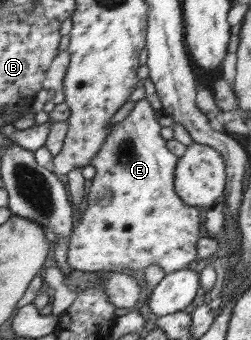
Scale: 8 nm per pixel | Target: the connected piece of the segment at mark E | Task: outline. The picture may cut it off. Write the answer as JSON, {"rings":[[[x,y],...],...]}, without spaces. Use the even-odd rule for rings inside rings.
{"rings":[[[145,100],[136,102],[134,108],[132,108],[132,112],[130,112],[124,120],[111,126],[105,141],[102,143],[102,146],[99,148],[94,158],[90,161],[90,165],[96,169],[96,175],[92,179],[92,185],[86,196],[87,204],[86,210],[84,210],[84,214],[82,214],[82,220],[80,220],[78,226],[73,228],[73,233],[69,240],[67,259],[73,270],[82,270],[84,272],[100,270],[118,271],[130,268],[130,270],[144,271],[148,266],[158,264],[158,266],[165,271],[165,274],[170,274],[175,270],[187,268],[194,260],[199,259],[197,256],[197,244],[202,238],[202,236],[200,236],[200,209],[195,206],[187,205],[178,194],[176,194],[174,180],[177,160],[179,158],[166,147],[166,140],[160,135],[161,128],[162,126],[156,121],[156,112]]]}

